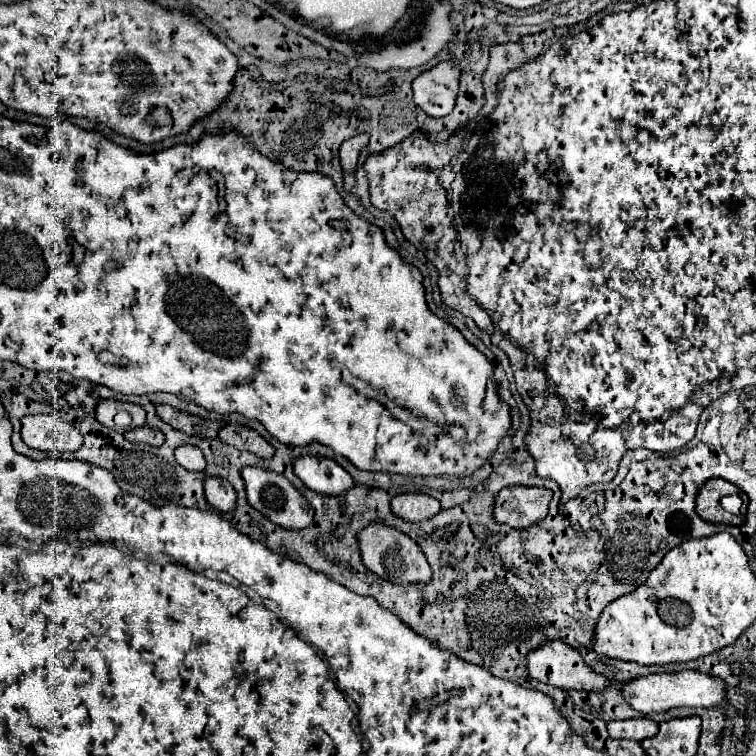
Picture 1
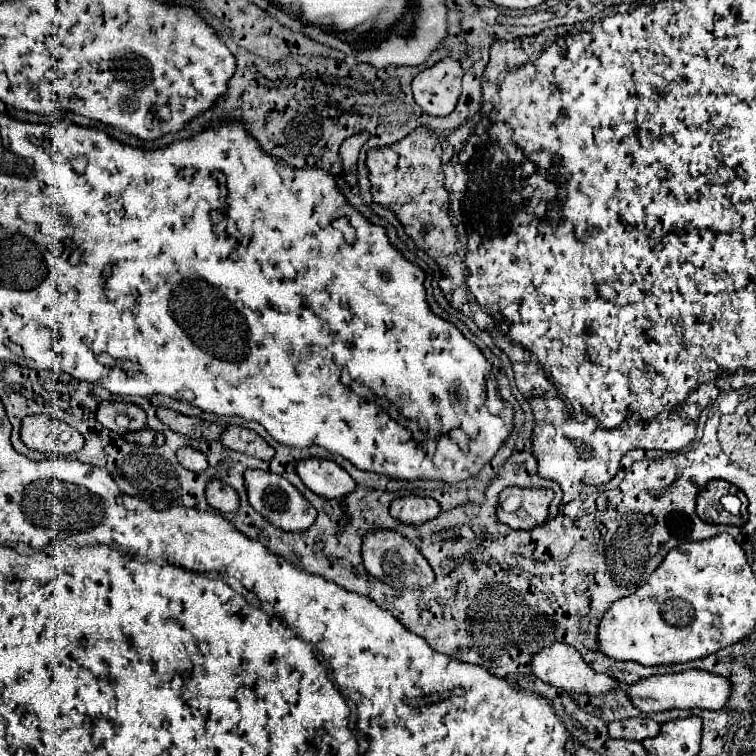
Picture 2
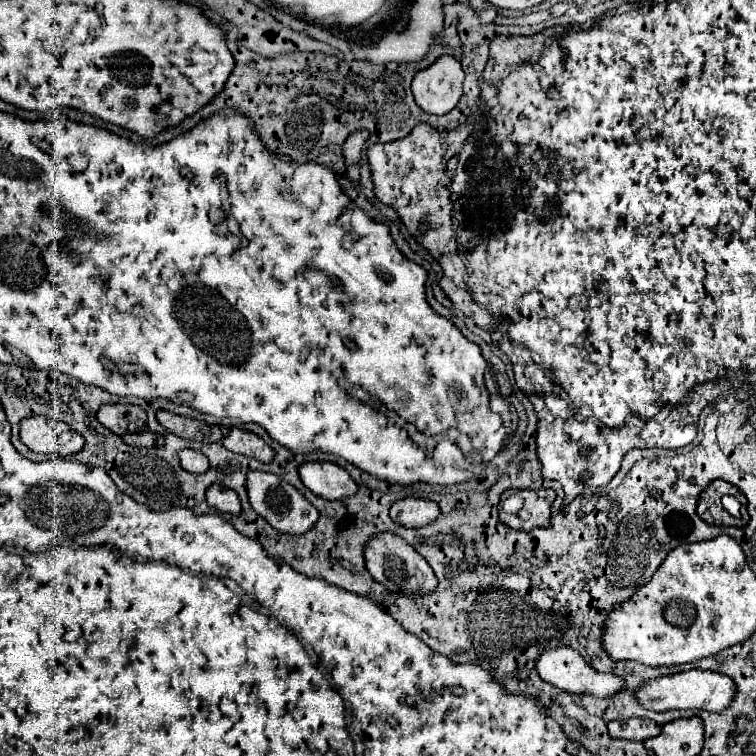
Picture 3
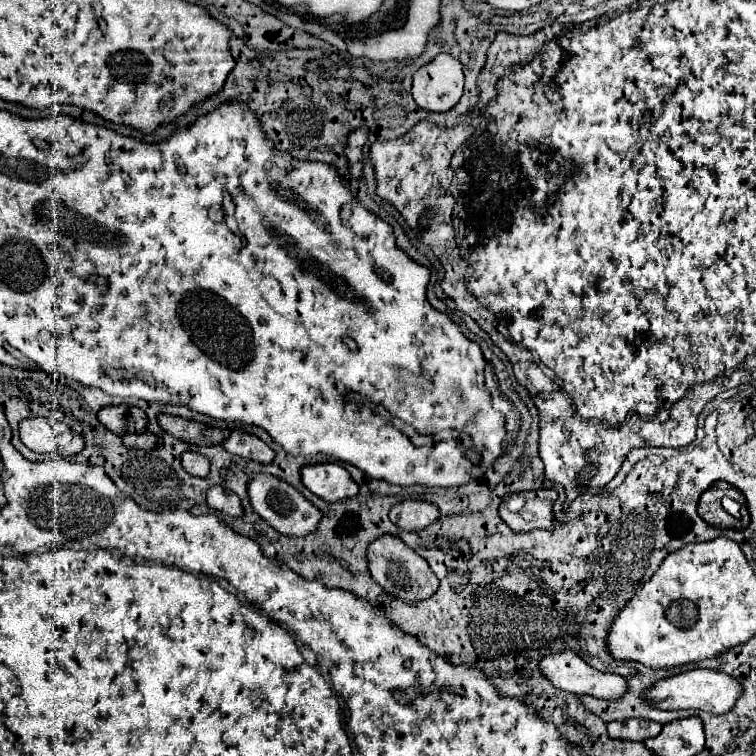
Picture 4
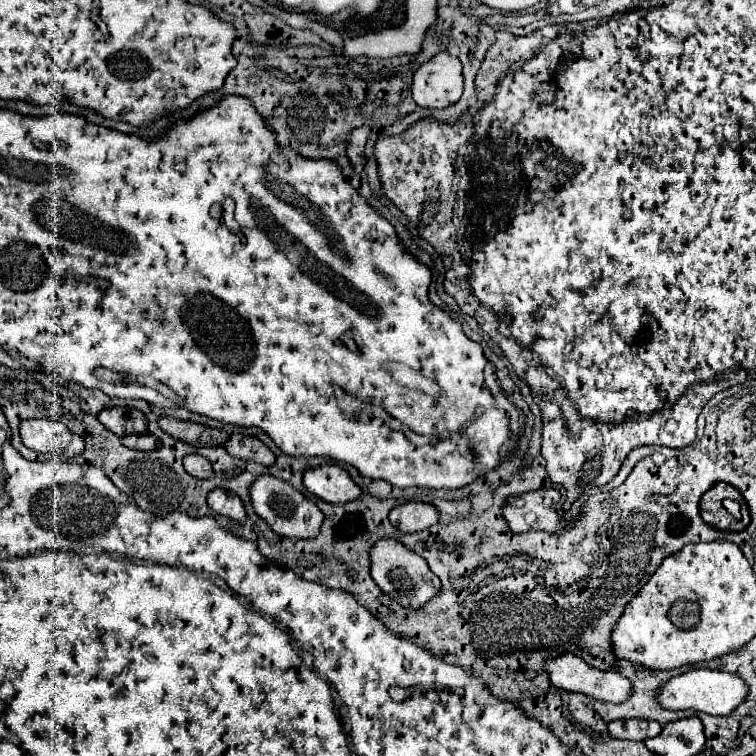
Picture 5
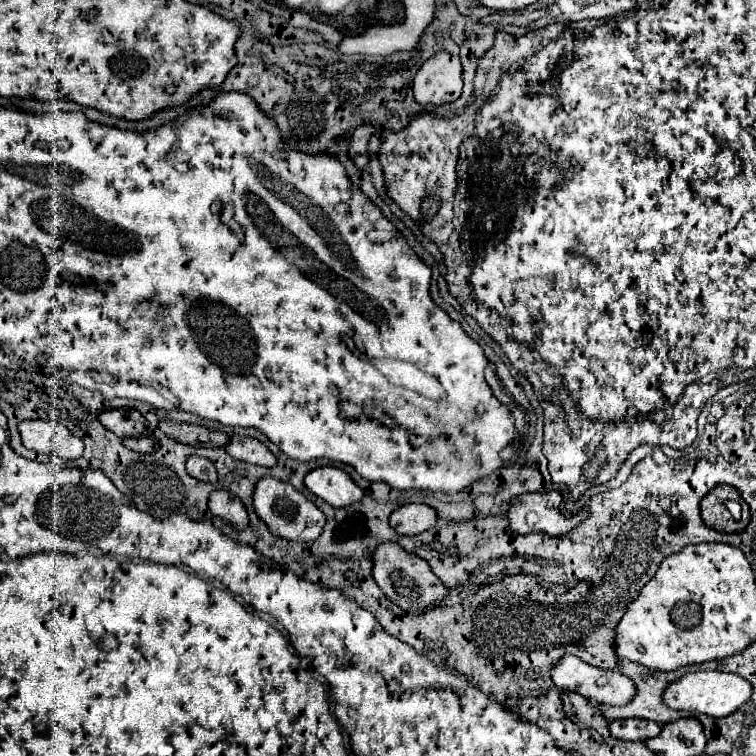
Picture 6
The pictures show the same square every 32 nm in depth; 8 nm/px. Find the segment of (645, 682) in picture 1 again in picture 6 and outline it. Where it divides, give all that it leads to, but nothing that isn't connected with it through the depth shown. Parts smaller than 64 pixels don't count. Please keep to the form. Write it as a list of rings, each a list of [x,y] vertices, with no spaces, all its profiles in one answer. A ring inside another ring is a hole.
[[[698,670],[688,672],[682,678],[676,678],[668,684],[662,694],[662,702],[672,710],[694,710],[708,716],[728,716],[746,704],[752,696],[752,686],[738,674],[718,672],[718,670]]]

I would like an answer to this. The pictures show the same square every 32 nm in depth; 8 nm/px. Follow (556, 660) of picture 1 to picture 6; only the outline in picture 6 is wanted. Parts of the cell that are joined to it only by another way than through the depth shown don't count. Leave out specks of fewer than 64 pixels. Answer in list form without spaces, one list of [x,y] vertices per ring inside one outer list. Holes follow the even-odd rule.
[[[562,656],[552,666],[550,674],[552,674],[552,682],[558,688],[578,692],[578,694],[582,694],[582,696],[586,696],[586,698],[590,698],[594,702],[602,702],[602,704],[610,704],[610,706],[624,706],[636,694],[634,682],[628,676],[624,676],[620,670],[602,670],[602,668],[596,668],[596,666],[590,666],[590,664],[582,662],[576,656]]]

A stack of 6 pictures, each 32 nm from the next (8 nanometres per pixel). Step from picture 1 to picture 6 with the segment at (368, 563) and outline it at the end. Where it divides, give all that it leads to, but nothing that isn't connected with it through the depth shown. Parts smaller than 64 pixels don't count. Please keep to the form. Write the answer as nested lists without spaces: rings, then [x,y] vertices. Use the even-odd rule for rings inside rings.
[[[384,542],[376,546],[376,552],[372,556],[372,576],[380,590],[396,602],[404,612],[410,614],[420,614],[426,612],[428,606],[432,606],[436,600],[444,598],[448,594],[448,588],[440,582],[440,578],[430,570],[428,562],[418,558],[412,552],[406,552],[400,544],[396,542]]]

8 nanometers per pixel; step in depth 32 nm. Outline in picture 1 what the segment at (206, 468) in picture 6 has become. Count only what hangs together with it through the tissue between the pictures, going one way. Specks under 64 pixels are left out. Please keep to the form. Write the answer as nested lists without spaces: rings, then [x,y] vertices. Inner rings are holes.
[[[184,444],[184,446],[176,448],[174,456],[176,456],[176,462],[178,462],[180,466],[184,466],[186,470],[204,472],[204,468],[206,468],[206,460],[204,460],[204,454],[202,454],[202,452],[200,452],[200,448],[196,448],[196,446]]]

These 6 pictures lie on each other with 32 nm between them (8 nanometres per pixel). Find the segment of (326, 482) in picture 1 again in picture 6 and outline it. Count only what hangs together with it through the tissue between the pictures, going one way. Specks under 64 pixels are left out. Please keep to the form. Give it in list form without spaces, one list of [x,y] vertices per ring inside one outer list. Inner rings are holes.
[[[334,466],[310,470],[304,478],[304,484],[314,496],[336,508],[354,504],[364,496],[364,492],[352,482],[352,478],[344,470]]]

